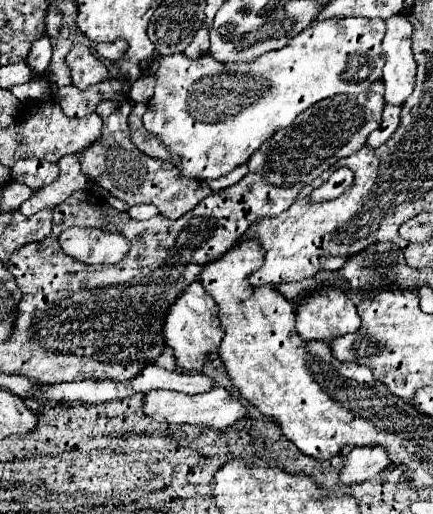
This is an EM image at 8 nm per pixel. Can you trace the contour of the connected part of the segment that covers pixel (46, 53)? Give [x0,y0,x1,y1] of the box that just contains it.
[26,36,52,76]

